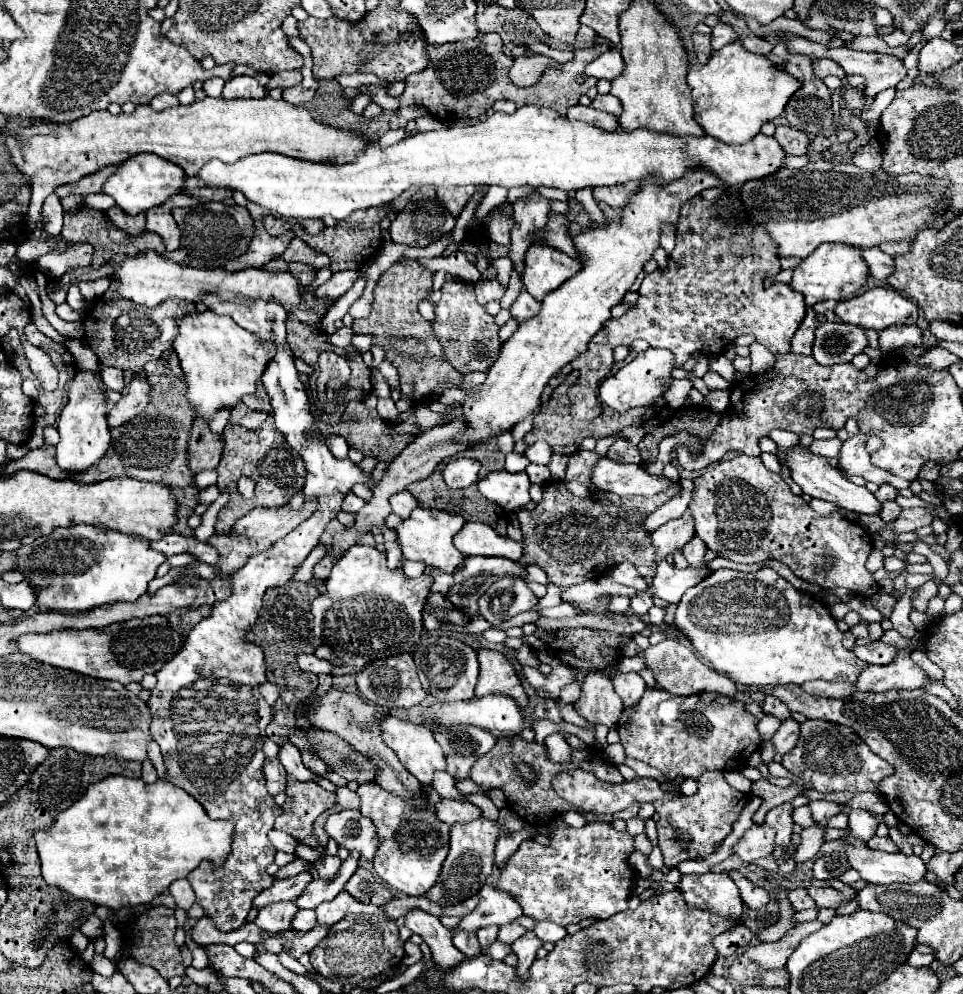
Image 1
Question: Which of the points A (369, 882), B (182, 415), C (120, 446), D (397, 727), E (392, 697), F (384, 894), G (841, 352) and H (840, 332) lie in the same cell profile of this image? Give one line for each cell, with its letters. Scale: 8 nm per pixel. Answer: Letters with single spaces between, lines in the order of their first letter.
A F
B C
D
E
G H

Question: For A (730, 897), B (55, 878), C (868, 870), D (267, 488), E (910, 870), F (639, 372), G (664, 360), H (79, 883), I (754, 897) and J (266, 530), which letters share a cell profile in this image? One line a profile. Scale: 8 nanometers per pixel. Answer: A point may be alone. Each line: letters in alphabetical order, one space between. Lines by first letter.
A
B H
C E
D
F G
I
J

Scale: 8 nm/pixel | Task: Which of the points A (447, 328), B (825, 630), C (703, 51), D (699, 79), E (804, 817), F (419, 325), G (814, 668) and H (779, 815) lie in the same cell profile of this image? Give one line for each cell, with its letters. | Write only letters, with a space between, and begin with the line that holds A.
A
B G
C
D
E
F
H

